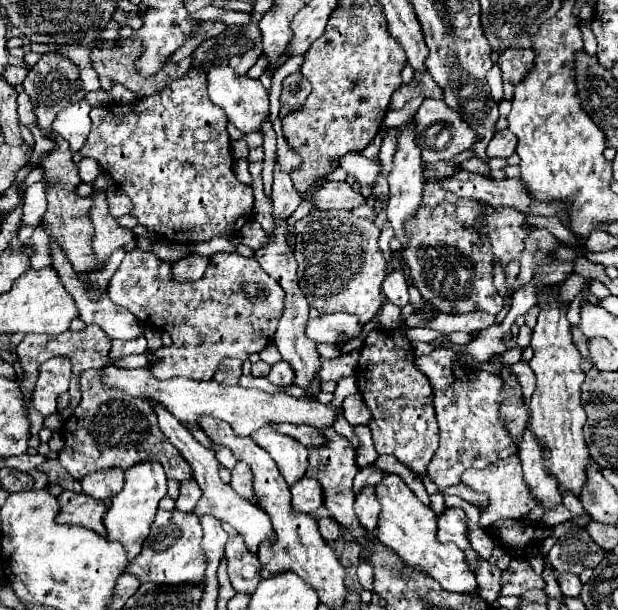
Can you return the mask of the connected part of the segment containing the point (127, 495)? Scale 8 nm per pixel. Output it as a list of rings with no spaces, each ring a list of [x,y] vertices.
[[[139,460],[137,466],[131,466],[129,470],[125,470],[125,486],[119,494],[113,496],[113,506],[109,508],[109,512],[105,514],[103,522],[107,528],[107,540],[117,540],[125,546],[127,550],[127,558],[133,560],[139,552],[141,546],[149,534],[151,522],[155,518],[159,500],[167,494],[167,478],[163,472],[163,466],[157,460]]]

